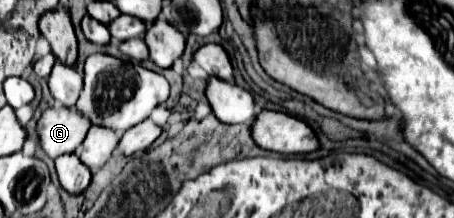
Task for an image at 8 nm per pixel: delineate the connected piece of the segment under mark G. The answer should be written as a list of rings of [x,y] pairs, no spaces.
[[[49,108],[37,122],[39,146],[51,160],[61,154],[73,154],[81,146],[89,128],[89,120],[75,110]]]

